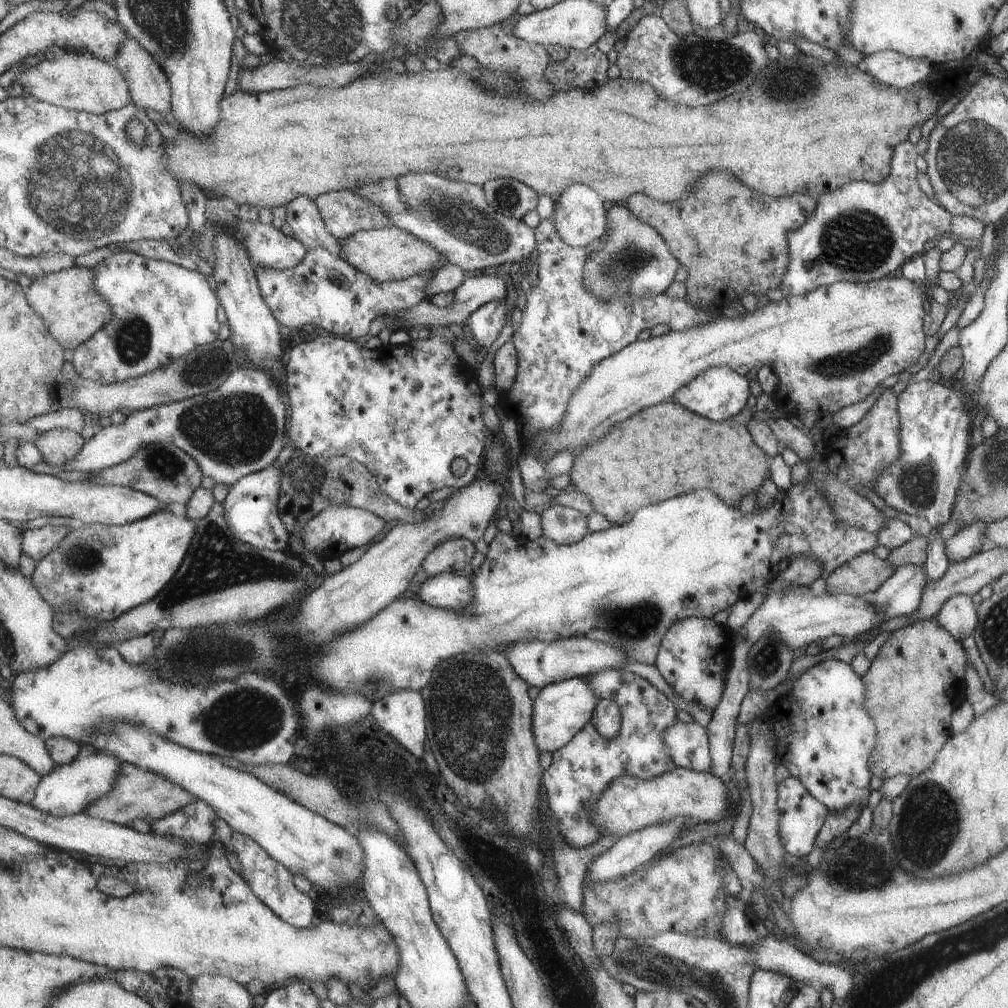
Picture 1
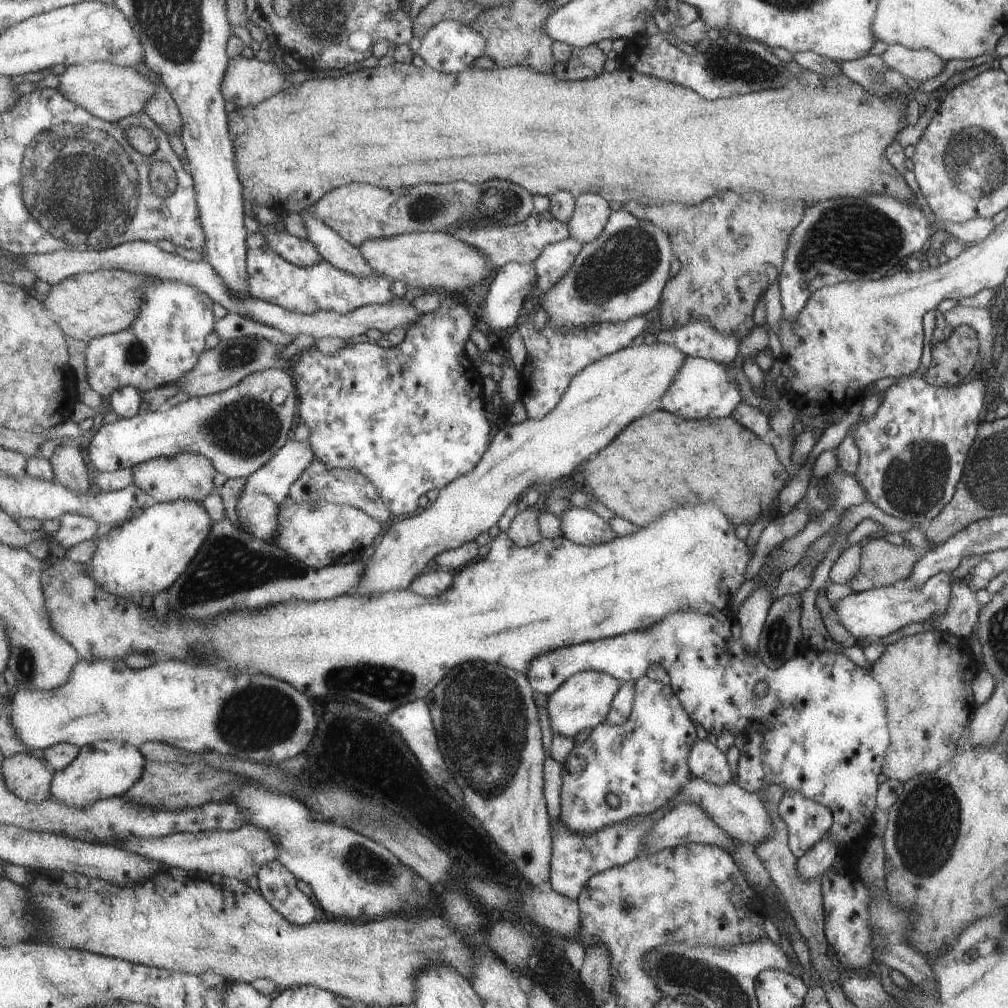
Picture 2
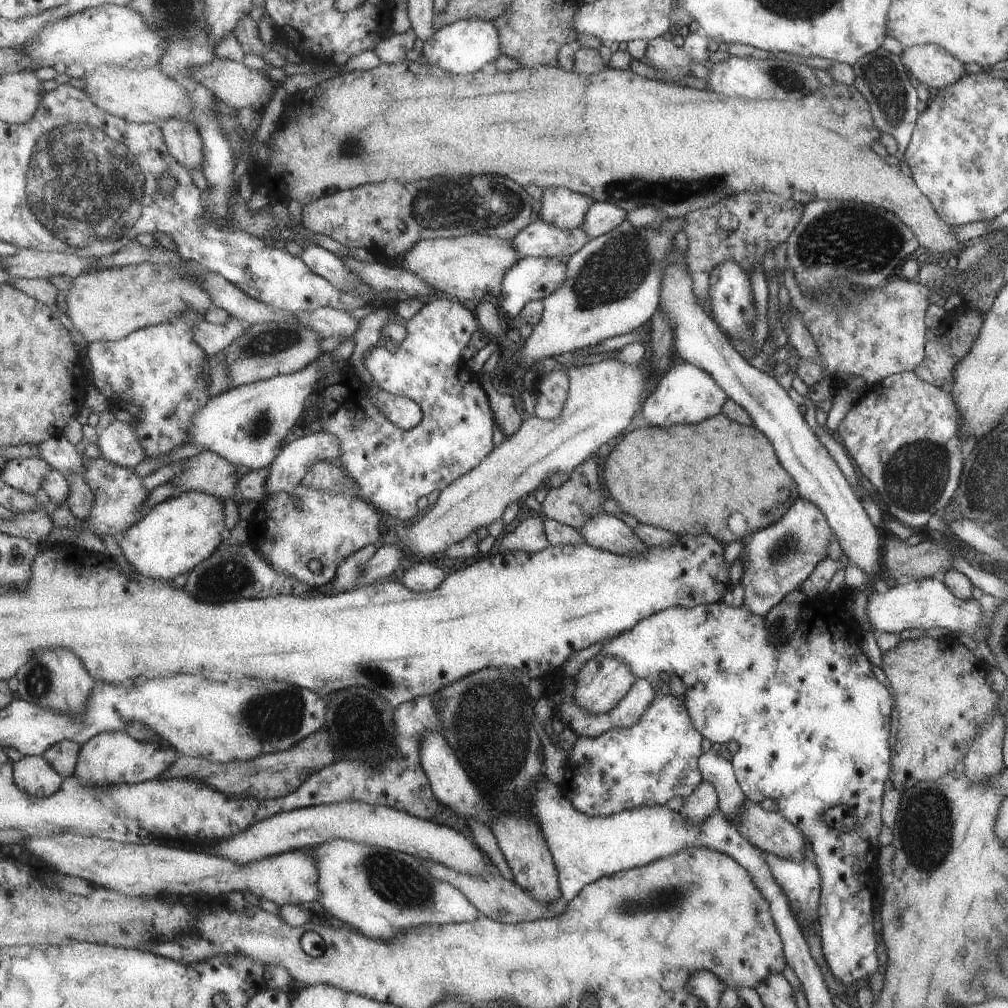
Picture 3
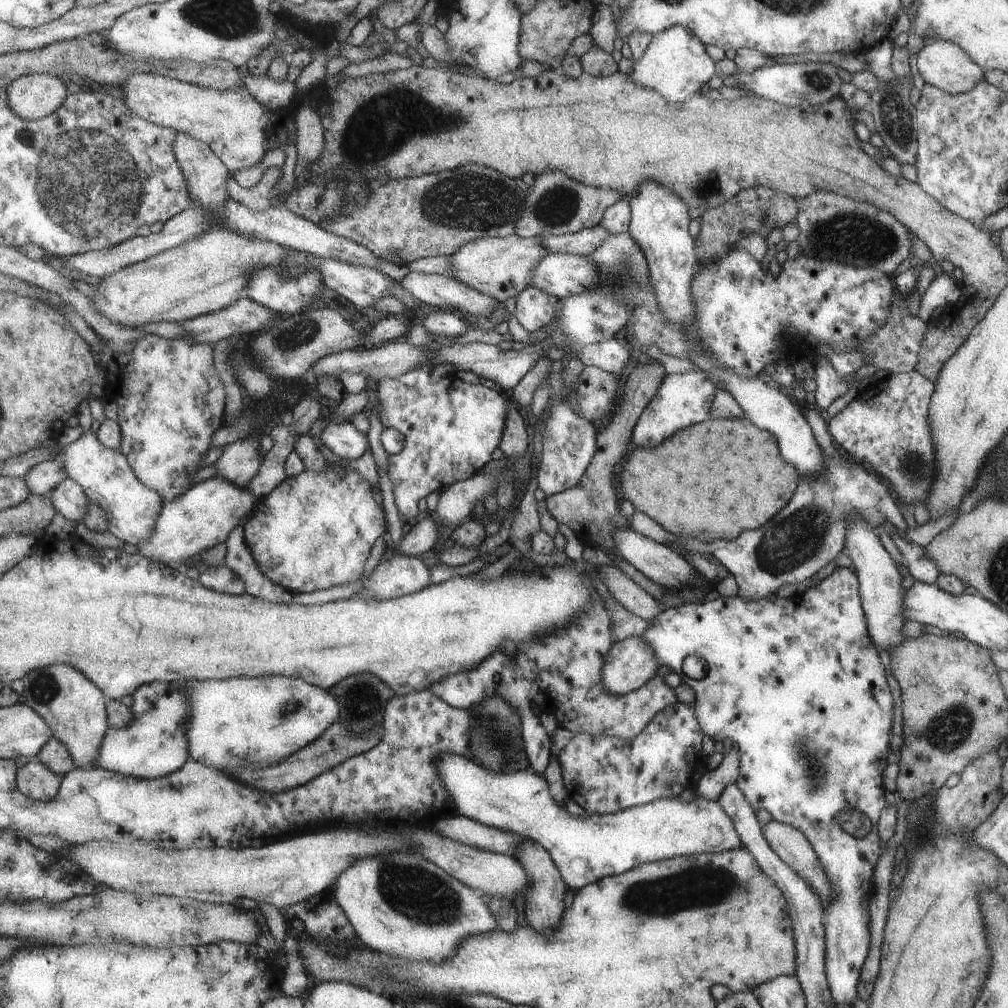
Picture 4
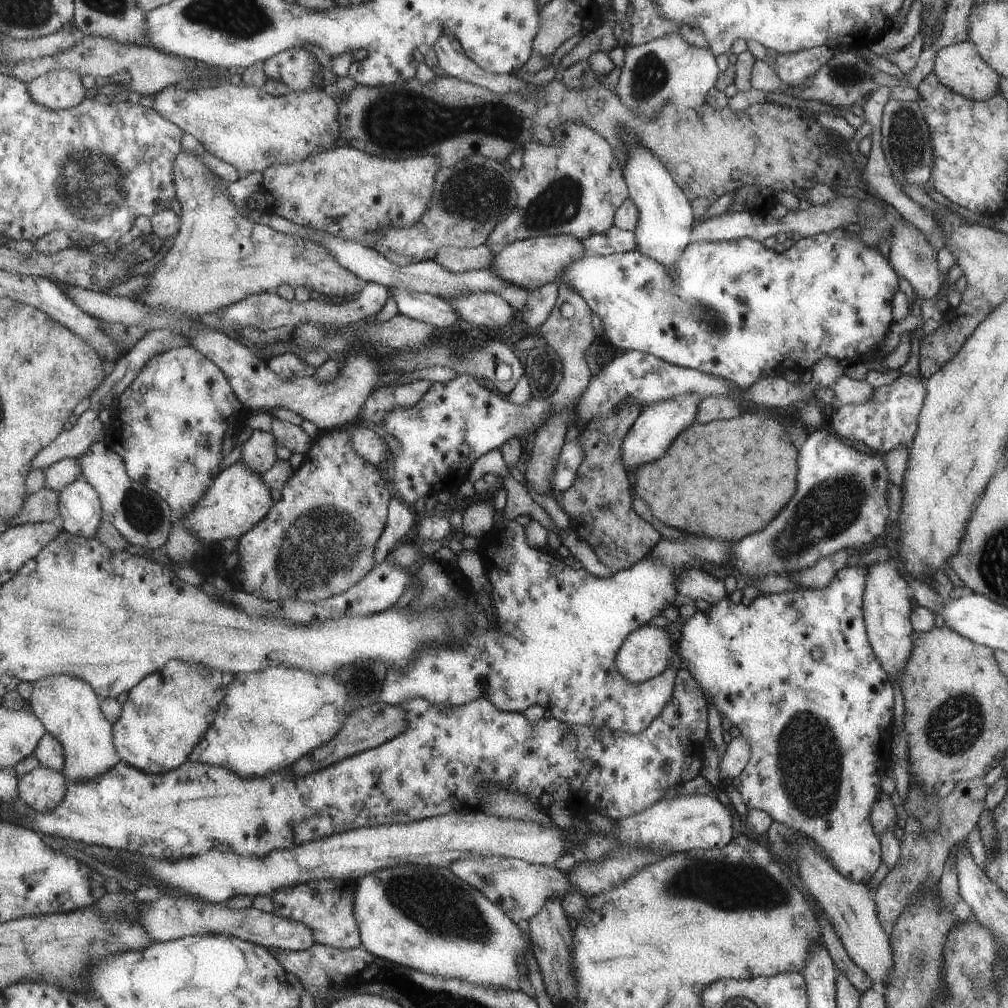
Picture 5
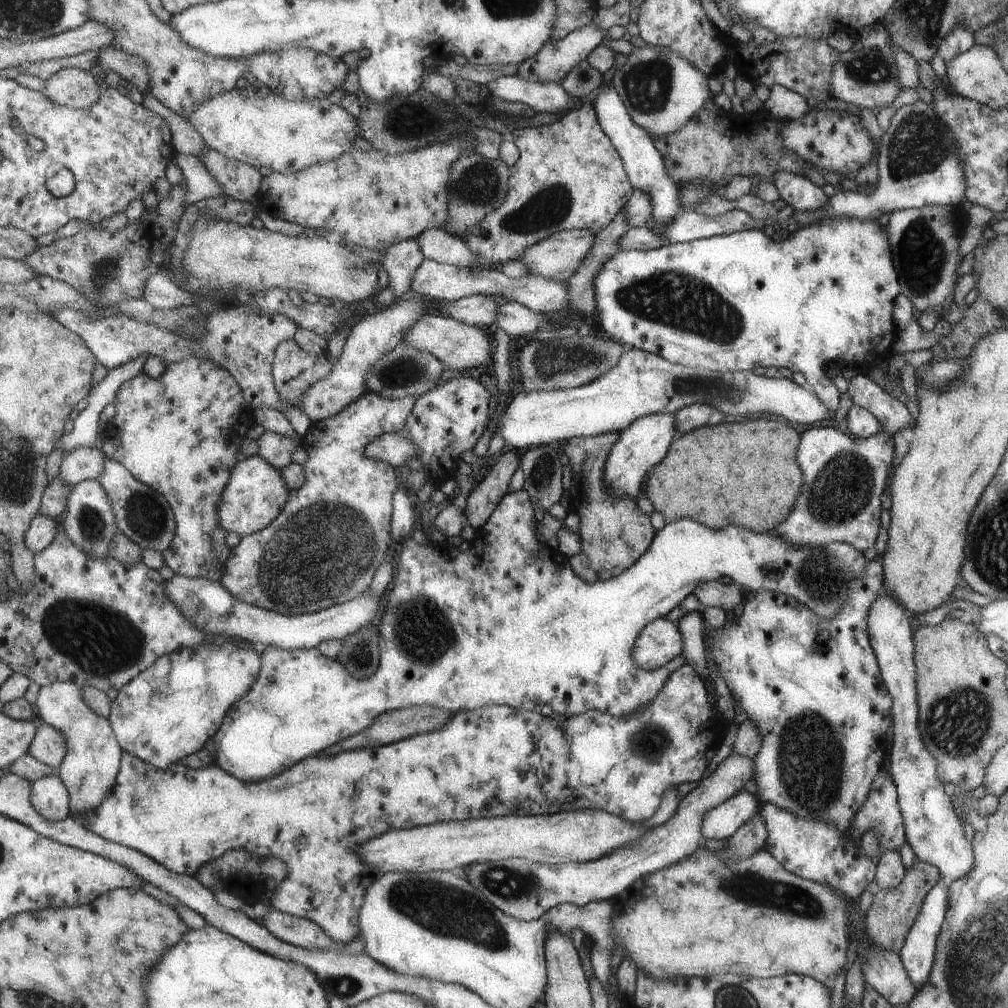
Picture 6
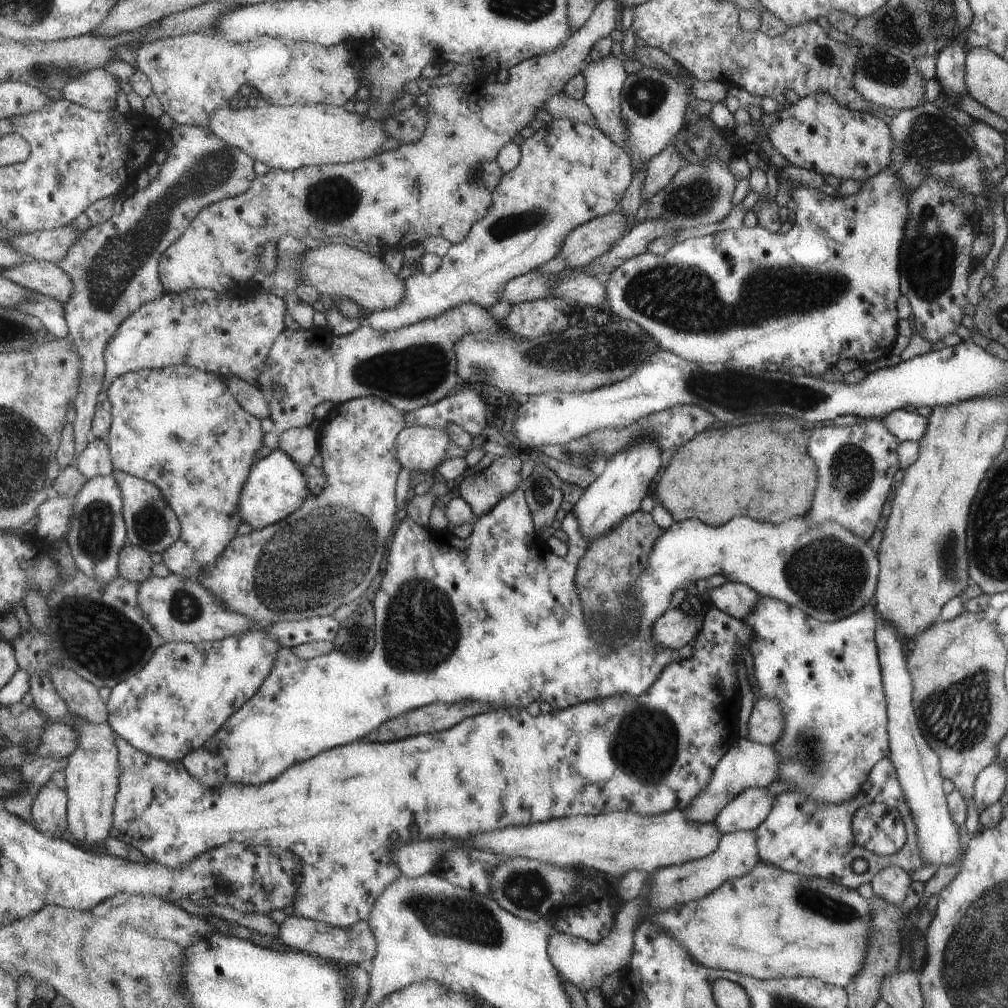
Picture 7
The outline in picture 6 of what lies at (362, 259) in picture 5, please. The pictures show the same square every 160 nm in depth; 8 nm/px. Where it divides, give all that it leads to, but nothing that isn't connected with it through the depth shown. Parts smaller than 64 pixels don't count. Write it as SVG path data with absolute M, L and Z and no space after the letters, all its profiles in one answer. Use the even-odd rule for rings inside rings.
M425 258L417 269L412 288L418 293L424 294L427 299L433 301L456 301L461 297L474 294L492 294L500 296L505 302L515 301L523 306L545 314L546 312L559 312L568 306L568 292L566 281L556 281L539 275L527 275L519 280L509 278L498 270L485 270L477 268L459 268Z

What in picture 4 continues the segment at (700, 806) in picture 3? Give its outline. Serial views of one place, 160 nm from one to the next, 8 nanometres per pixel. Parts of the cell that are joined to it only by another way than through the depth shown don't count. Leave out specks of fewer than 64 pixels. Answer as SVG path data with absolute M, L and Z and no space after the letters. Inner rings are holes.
M730 749L722 756L720 764L713 770L705 771L697 781L695 794L704 799L717 800L730 783L739 776L739 753Z

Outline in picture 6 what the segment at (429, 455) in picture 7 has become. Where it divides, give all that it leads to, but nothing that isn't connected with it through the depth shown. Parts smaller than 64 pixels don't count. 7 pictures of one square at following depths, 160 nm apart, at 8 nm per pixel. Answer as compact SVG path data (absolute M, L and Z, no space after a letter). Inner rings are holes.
M382 433L379 438L375 438L373 442L369 442L365 446L365 458L374 458L381 459L382 461L392 464L394 467L403 467L405 466L407 460L411 458L417 458L420 460L418 453L420 450L418 446L407 437L404 437L401 433Z

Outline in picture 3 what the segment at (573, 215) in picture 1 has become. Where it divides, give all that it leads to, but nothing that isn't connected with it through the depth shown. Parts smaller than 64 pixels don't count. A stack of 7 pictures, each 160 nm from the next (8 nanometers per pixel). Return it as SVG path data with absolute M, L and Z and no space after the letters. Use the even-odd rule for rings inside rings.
M595 201L589 208L581 228L590 239L609 232L626 218L626 211L608 202Z

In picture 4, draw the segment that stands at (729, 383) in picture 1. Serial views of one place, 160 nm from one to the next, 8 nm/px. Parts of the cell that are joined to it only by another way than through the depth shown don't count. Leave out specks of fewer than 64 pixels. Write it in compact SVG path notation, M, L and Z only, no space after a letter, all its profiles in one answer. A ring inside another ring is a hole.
M701 370L681 374L665 374L656 396L648 402L632 428L631 442L639 448L653 448L659 442L663 442L665 438L669 438L675 430L701 422L701 420L707 420L710 418L709 407L715 397L716 390L714 384Z

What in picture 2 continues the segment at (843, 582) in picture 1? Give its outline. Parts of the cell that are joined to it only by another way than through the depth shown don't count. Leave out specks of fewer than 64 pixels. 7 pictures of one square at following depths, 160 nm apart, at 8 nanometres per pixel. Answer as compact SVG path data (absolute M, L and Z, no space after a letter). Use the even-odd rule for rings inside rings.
M884 535L876 536L871 540L869 539L869 542L861 548L858 570L845 585L853 593L896 585L909 576L911 566L913 566L919 558L920 556L917 556L913 547L885 537Z

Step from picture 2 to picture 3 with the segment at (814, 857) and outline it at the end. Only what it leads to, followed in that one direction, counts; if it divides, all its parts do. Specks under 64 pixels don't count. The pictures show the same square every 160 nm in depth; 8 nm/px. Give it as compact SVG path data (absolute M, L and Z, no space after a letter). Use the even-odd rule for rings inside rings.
M763 853L772 877L787 896L796 921L816 927L816 908L820 893L820 876L812 858L807 855L803 861L790 861Z

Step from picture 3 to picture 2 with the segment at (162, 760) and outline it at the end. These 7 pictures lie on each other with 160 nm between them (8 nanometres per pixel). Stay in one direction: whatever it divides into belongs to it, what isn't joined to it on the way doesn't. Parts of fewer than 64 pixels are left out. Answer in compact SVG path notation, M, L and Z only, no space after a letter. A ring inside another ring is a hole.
M95 742L80 748L80 754L64 770L54 771L49 799L63 802L69 808L87 808L95 802L123 796L139 782L147 764L140 748L123 742Z

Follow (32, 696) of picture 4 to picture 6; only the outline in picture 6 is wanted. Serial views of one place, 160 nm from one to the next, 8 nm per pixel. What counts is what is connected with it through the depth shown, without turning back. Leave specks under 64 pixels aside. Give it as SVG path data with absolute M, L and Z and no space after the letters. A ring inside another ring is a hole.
M57 681L40 687L35 708L39 722L57 727L64 732L68 744L68 756L59 767L59 775L68 786L70 792L70 807L73 815L81 815L88 811L95 811L104 804L108 794L115 792L118 774L120 773L124 748L120 745L112 722L108 717L97 714L86 702L82 688L73 681Z

